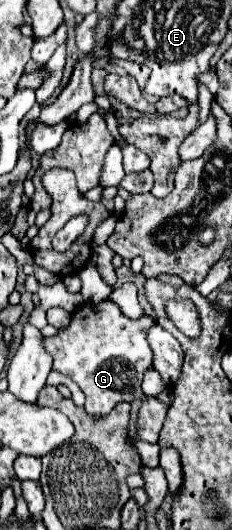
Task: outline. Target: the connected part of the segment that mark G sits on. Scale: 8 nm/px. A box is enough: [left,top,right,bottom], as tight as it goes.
[44,302,154,416]

